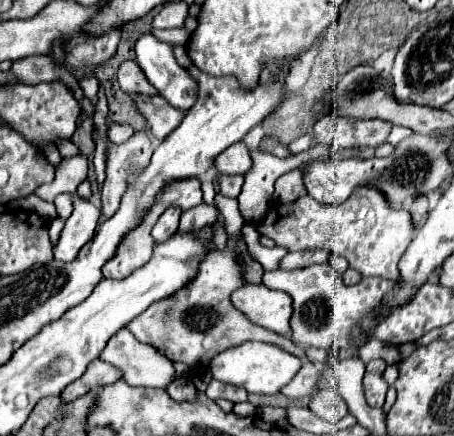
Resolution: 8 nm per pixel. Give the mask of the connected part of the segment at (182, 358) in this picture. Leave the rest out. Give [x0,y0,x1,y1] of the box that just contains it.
[128,236,308,366]

